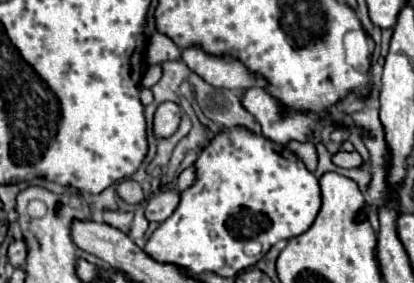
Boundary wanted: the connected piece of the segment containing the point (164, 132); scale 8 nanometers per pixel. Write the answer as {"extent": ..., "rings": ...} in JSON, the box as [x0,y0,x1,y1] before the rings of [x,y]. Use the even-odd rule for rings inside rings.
{"extent":[154,102,180,138],"rings":[[[164,102],[154,112],[154,136],[156,138],[170,138],[180,124],[180,108],[174,102]]]}

